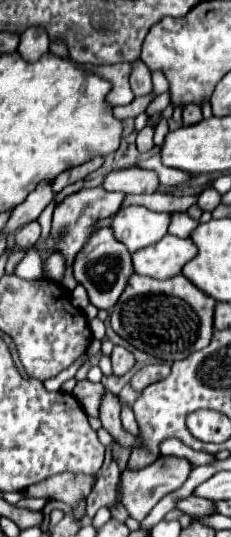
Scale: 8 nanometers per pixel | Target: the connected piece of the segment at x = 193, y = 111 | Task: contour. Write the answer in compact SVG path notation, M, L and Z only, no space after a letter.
M188 104L188 106L184 108L184 116L182 116L182 120L184 120L186 126L188 126L188 124L196 124L196 122L200 122L200 120L202 120L202 112L200 112L200 108L198 108L196 104Z

